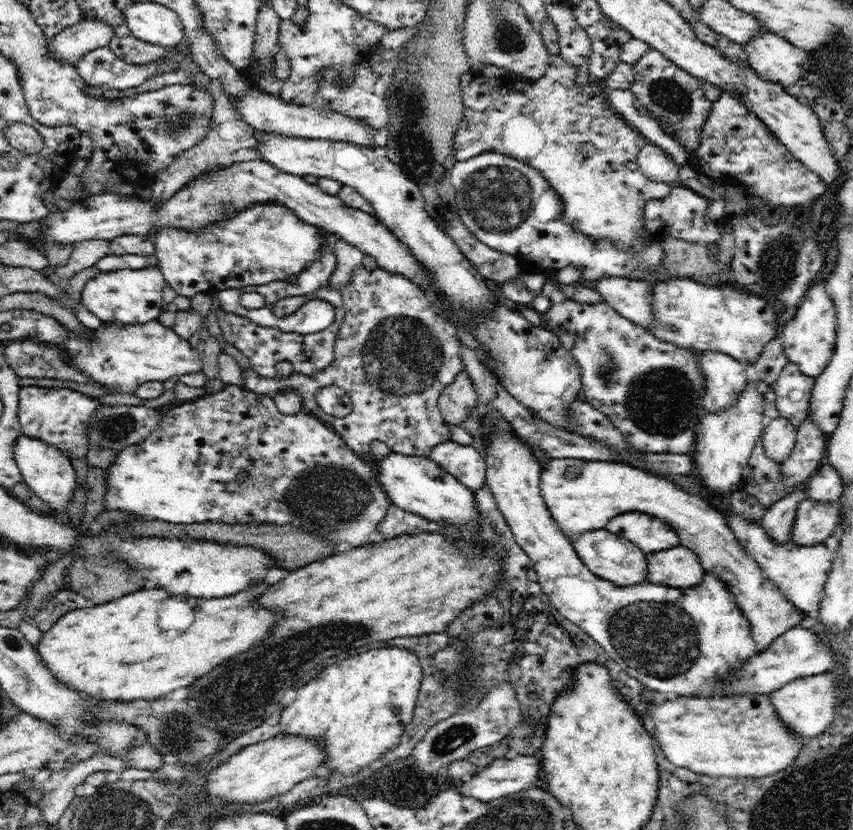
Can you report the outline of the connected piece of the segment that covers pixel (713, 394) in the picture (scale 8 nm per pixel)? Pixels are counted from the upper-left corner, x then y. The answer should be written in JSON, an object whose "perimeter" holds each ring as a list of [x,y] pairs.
{"perimeter":[[[706,350],[700,351],[697,354],[699,357],[700,370],[704,377],[704,410],[706,413],[722,413],[723,411],[728,411],[739,402],[738,396],[740,396],[740,392],[742,392],[744,386],[746,386],[745,365],[723,352]]]}

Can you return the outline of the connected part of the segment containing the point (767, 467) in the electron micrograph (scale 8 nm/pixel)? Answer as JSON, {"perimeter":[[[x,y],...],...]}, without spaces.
{"perimeter":[[[760,436],[756,439],[748,464],[743,468],[740,488],[750,496],[754,496],[765,509],[768,509],[774,502],[786,495],[780,487],[780,480],[782,480],[780,463],[766,456]]]}

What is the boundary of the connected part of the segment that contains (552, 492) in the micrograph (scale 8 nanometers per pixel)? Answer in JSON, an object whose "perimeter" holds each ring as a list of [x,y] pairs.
{"perimeter":[[[575,458],[550,459],[542,467],[540,488],[553,519],[560,525],[572,544],[583,532],[605,528],[610,519],[625,512],[644,512],[669,524],[677,532],[680,545],[696,553],[703,569],[708,573],[714,573],[728,587],[728,591],[734,595],[738,607],[742,609],[742,613],[750,621],[752,636],[758,651],[762,652],[765,648],[768,648],[768,645],[772,644],[775,638],[784,634],[789,628],[801,624],[804,616],[800,614],[800,610],[786,598],[786,595],[773,580],[764,575],[760,565],[744,551],[740,541],[736,539],[726,517],[716,507],[712,507],[710,502],[704,499],[702,495],[688,493],[680,485],[676,485],[672,481],[664,479],[664,477],[658,477],[654,473],[648,473],[644,469],[634,468],[628,464],[610,462],[609,460]]]}

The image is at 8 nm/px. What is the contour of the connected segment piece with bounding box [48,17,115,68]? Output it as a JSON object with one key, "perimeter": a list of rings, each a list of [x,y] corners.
{"perimeter":[[[84,17],[58,32],[48,42],[48,52],[50,57],[56,57],[59,62],[72,64],[76,68],[78,60],[87,52],[108,47],[114,35],[114,27],[108,21]]]}

